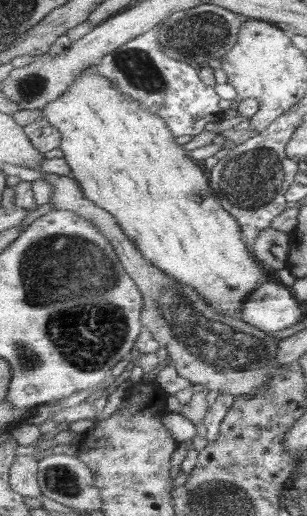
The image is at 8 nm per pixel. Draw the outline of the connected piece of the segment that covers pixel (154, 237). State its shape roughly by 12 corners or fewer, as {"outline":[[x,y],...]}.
{"outline":[[88,67],[41,108],[89,200],[241,318],[273,275],[168,122]]}

